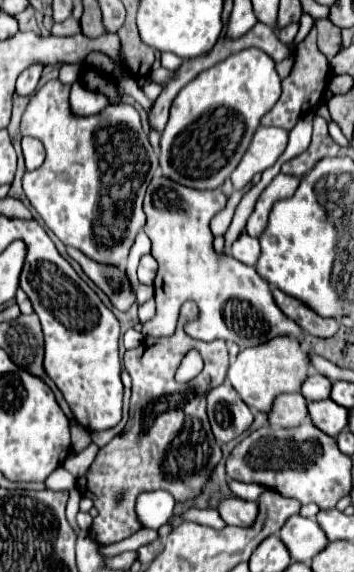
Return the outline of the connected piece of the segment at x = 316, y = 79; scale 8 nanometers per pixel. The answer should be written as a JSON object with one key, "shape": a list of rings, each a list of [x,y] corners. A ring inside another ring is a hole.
{"shape":[[[313,27],[311,33],[297,47],[295,67],[293,67],[291,75],[287,79],[283,79],[283,95],[275,103],[275,107],[263,117],[261,127],[281,127],[285,131],[291,131],[301,115],[313,111],[323,101],[323,93],[325,93],[327,83],[329,83],[331,69],[329,69],[329,59],[319,51],[319,47],[315,43],[315,35],[317,33],[315,33],[315,27]]]}

